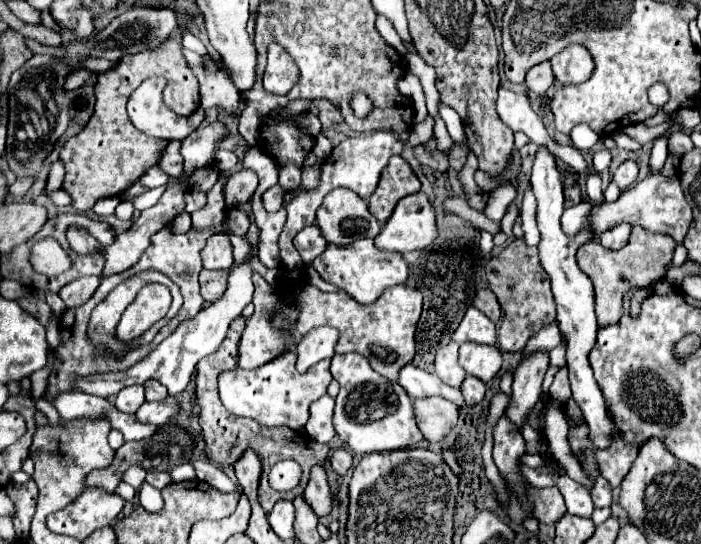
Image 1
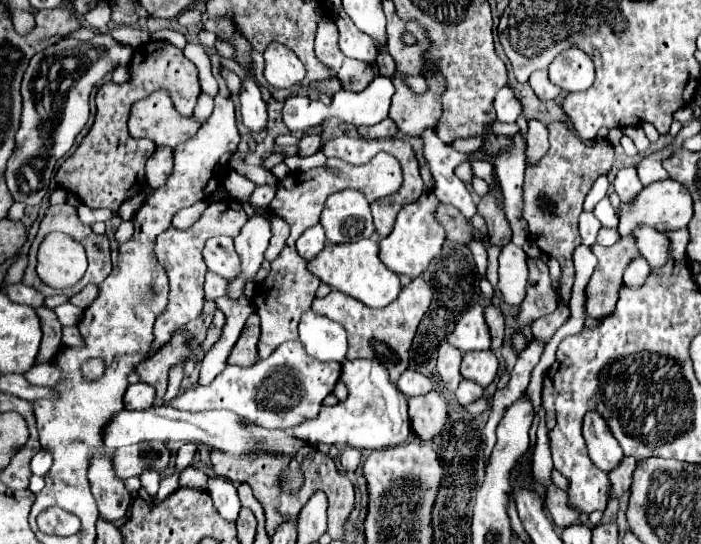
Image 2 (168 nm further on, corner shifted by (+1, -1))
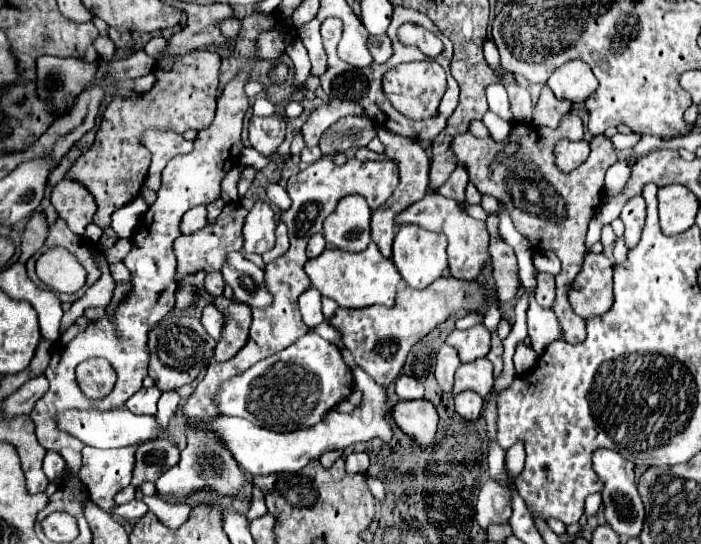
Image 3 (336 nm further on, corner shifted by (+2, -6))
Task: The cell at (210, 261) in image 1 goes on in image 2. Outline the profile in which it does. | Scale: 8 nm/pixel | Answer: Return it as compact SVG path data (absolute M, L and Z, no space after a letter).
M212 237L206 241L204 247L204 261L206 267L214 273L218 273L224 279L234 279L240 271L240 259L234 251L232 237Z

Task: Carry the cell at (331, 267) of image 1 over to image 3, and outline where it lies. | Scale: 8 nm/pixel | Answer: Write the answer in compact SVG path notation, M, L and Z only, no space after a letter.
M373 242L363 252L341 252L327 248L317 258L307 260L305 272L311 278L311 284L321 290L323 296L335 300L341 308L367 308L373 304L393 306L397 284L401 282L401 274L397 272L393 262L389 258L383 258Z

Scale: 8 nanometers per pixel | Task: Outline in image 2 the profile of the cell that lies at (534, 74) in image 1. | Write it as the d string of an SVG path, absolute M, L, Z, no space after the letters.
M542 69L542 71L534 71L534 73L530 75L528 83L530 83L532 91L534 91L540 99L544 99L544 101L554 99L554 97L560 95L560 89L548 79L548 71L546 71L546 69Z

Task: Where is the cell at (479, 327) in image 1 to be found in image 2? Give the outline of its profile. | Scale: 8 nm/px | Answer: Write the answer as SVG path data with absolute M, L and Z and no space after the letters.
M472 305L458 321L454 331L448 335L448 343L460 351L490 349L490 331L482 315L482 305Z

